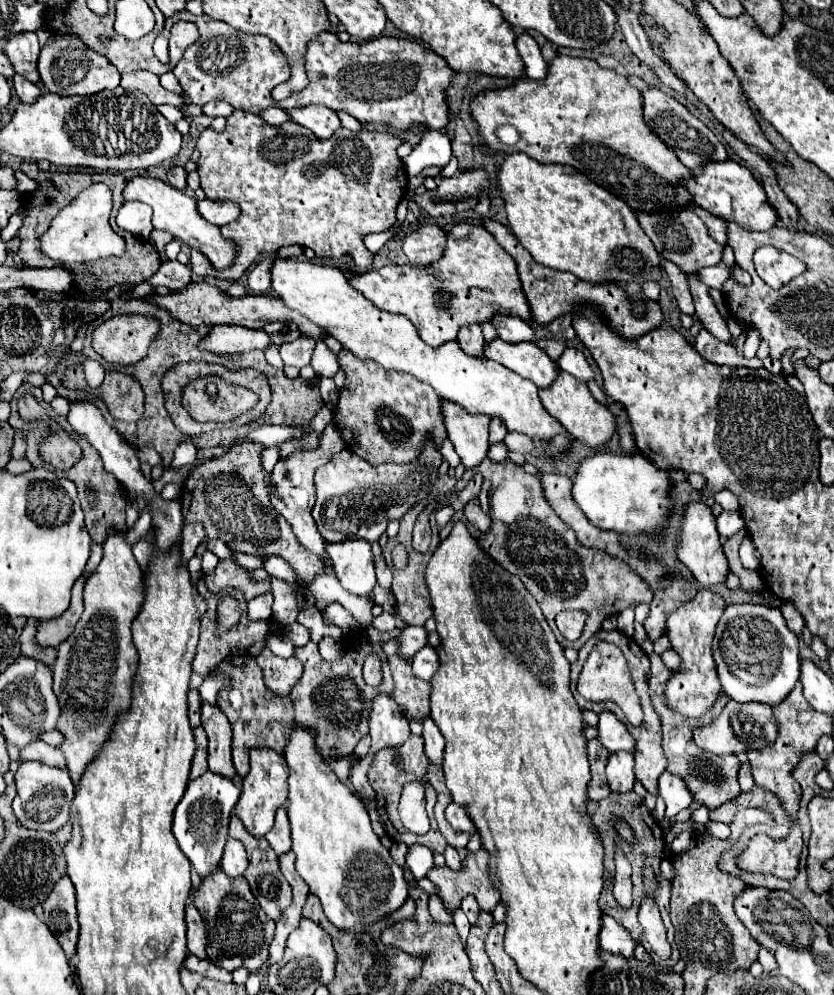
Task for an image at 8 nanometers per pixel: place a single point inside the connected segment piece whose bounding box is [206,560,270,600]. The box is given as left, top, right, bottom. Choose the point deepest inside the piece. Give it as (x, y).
(233, 576)

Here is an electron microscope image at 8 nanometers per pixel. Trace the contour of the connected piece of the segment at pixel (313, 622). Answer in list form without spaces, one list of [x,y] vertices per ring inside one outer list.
[[[317,608],[300,610],[297,622],[304,625],[310,631],[311,640],[319,643],[322,637],[330,636],[336,641],[343,641],[344,634],[337,626],[325,626],[320,612]]]

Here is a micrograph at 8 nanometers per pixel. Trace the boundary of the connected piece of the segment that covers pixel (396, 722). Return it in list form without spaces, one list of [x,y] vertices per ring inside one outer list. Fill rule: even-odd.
[[[378,694],[372,698],[372,710],[368,718],[372,752],[388,746],[400,746],[410,736],[408,720],[400,712],[400,706],[388,694]]]

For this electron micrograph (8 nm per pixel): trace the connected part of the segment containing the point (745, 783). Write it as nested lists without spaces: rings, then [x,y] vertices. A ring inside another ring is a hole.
[[[744,762],[742,768],[740,768],[740,786],[744,792],[752,790],[756,786],[754,782],[754,776],[752,776],[752,768],[750,768],[750,762]]]

